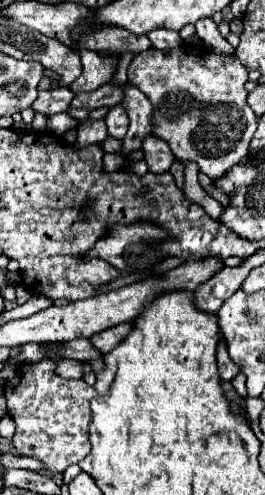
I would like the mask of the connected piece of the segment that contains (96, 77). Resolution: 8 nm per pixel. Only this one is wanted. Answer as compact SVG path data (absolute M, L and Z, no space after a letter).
M84 51L84 59L82 59L82 77L76 79L70 89L74 93L82 93L82 91L96 91L98 87L106 85L114 71L116 71L116 65L118 65L118 59L116 57L104 57L100 53L94 53L94 51Z

